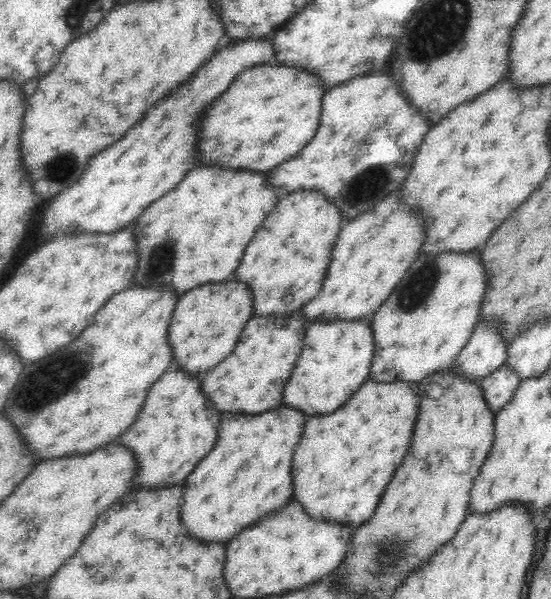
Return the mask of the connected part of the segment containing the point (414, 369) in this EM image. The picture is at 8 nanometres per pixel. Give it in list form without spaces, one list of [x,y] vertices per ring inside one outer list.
[[[470,252],[470,254],[443,254],[442,256],[422,256],[412,262],[408,272],[404,275],[404,278],[394,286],[392,294],[384,301],[384,304],[380,305],[375,313],[370,317],[370,324],[372,330],[372,362],[370,364],[370,372],[368,372],[368,378],[376,380],[376,382],[386,384],[386,382],[420,382],[424,378],[436,374],[448,369],[451,364],[456,360],[458,353],[466,346],[471,334],[474,333],[475,327],[478,324],[478,314],[480,314],[480,300],[484,296],[485,288],[485,276],[484,268],[480,262],[479,254],[476,252]]]

